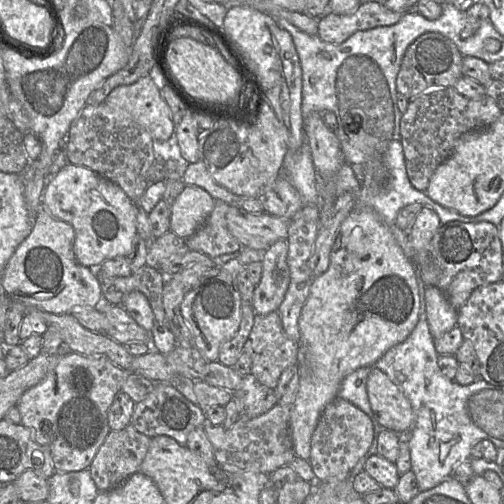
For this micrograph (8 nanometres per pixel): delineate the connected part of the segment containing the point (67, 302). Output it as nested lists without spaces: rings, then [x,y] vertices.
[[[44,208],[36,214],[28,236],[19,244],[4,268],[1,290],[13,302],[52,314],[69,314],[77,306],[96,308],[104,301],[94,269],[81,265],[74,254],[73,227],[52,217]]]

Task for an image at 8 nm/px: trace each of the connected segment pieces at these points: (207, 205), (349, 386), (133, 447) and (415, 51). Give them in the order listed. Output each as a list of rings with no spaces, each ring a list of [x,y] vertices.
[[[187,185],[171,205],[170,231],[190,238],[213,212],[217,201],[203,188]]]
[[[368,367],[360,368],[349,374],[340,385],[338,397],[349,401],[371,417],[377,435],[378,432],[385,428],[376,421],[375,414],[369,403],[366,387],[369,374],[370,369]]]
[[[131,424],[121,430],[110,431],[88,468],[97,489],[101,492],[115,488],[138,472],[150,442],[150,437],[138,432]]]
[[[427,32],[408,46],[401,62],[396,89],[409,99],[409,105],[402,115],[399,134],[407,176],[419,191],[425,192],[434,172],[449,157],[455,142],[463,134],[487,128],[503,112],[487,95],[481,99],[469,99],[453,88],[462,76],[462,59],[450,39],[438,32]]]

